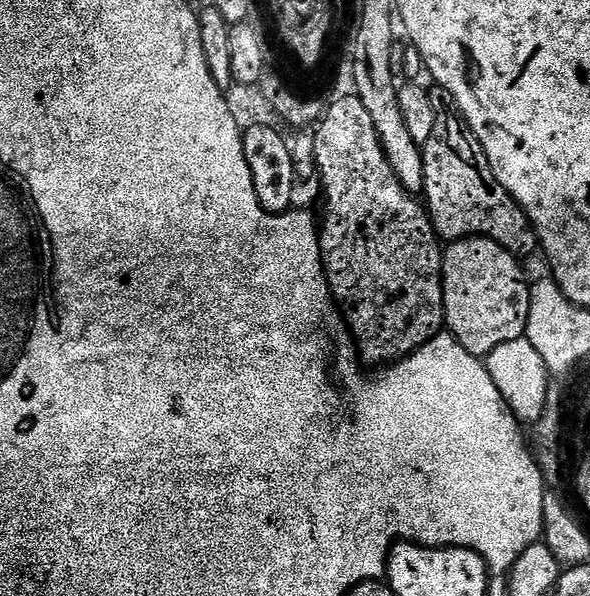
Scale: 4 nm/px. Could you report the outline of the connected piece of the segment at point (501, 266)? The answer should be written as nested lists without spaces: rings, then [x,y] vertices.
[[[474,237],[458,239],[450,242],[443,251],[441,265],[441,284],[445,290],[445,313],[443,323],[448,334],[455,336],[467,349],[467,353],[484,357],[499,345],[507,345],[507,341],[515,341],[524,336],[529,316],[530,284],[525,284],[525,275],[521,272],[518,256],[512,255],[505,247],[500,247],[494,239]]]

